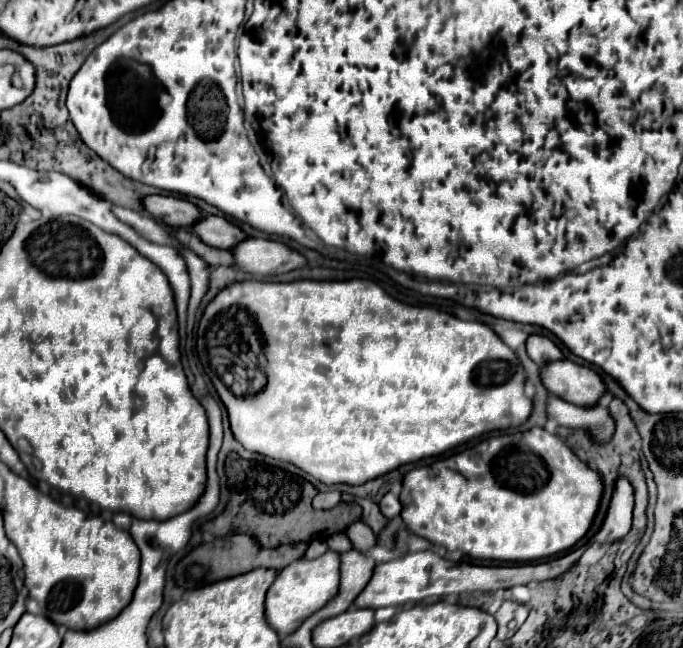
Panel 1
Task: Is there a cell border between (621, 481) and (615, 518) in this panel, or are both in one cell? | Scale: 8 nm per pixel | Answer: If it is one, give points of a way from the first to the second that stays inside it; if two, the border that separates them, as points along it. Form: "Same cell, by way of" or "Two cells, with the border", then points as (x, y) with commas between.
Same cell, by way of (621, 500)

